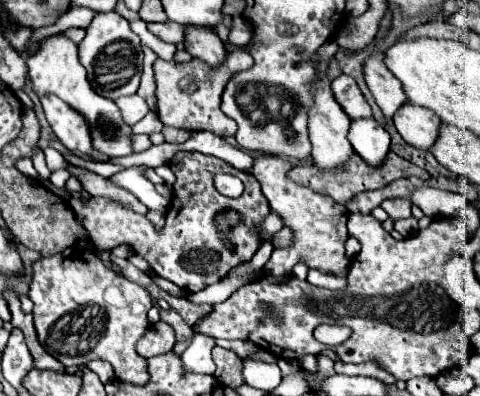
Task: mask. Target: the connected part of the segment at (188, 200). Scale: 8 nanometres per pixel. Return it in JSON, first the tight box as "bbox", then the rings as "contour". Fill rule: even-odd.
{"bbox":[69,151,269,293],"contour":[[[177,151],[175,157],[169,161],[169,167],[177,175],[177,181],[173,185],[175,197],[167,211],[167,223],[161,229],[161,233],[151,229],[151,223],[143,219],[143,215],[129,211],[121,203],[105,199],[105,197],[91,197],[85,201],[69,199],[69,205],[79,217],[83,217],[83,227],[89,233],[89,239],[97,249],[109,251],[125,241],[135,253],[143,255],[149,261],[151,269],[159,277],[165,277],[177,283],[183,291],[195,293],[195,291],[205,289],[207,285],[217,283],[233,267],[249,261],[255,255],[261,243],[259,235],[255,233],[255,227],[263,221],[265,215],[269,215],[269,207],[267,207],[267,201],[263,199],[259,181],[251,173],[237,171],[235,167],[231,167],[229,163],[217,157],[191,153],[191,151]],[[215,173],[231,173],[239,177],[245,185],[243,195],[237,199],[219,195],[213,187]],[[221,209],[233,209],[239,213],[239,223],[231,227],[231,245],[235,245],[231,249],[223,245],[221,233],[215,225],[215,217]]]}

